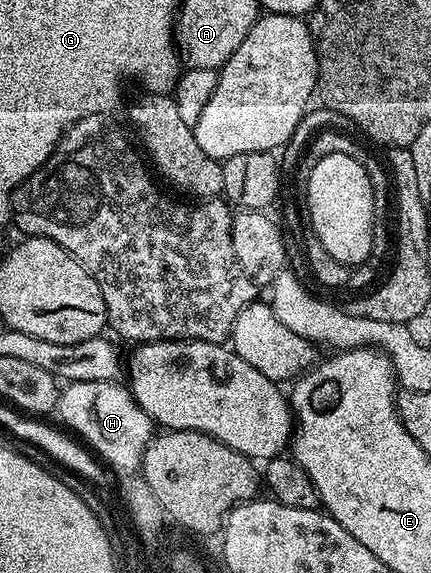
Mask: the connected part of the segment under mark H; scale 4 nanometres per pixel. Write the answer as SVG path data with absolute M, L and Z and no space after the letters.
M115 380L94 382L68 382L60 389L60 401L56 404L58 416L64 419L63 427L71 430L109 469L121 468L121 473L137 471L144 451L154 435L154 422L138 406L131 391Z

